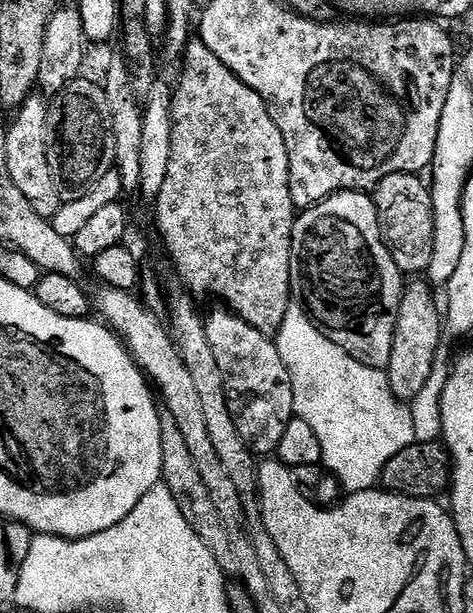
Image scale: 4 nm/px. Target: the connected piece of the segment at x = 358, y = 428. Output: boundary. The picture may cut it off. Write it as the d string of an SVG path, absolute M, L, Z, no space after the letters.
M302 307L288 308L277 334L277 344L281 359L289 371L295 416L305 419L305 423L313 427L318 441L321 442L322 464L328 474L334 477L348 494L376 488L383 476L385 463L389 463L389 459L393 459L397 451L405 451L405 447L413 444L433 442L442 436L441 395L444 393L445 383L448 382L453 364L453 355L449 353L447 346L439 347L434 357L430 377L421 387L420 394L409 403L408 408L404 402L398 401L393 395L384 370L365 367L357 363L357 359L341 351L337 343L333 343L316 327L314 321L308 317L307 310Z

